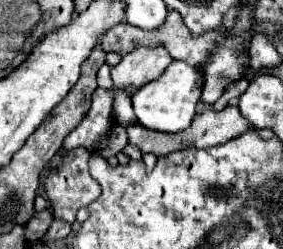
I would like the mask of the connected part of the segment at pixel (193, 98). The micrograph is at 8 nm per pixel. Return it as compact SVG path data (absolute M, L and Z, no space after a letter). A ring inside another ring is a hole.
M173 61L159 79L143 85L143 89L137 89L133 93L131 101L137 121L143 127L161 133L177 133L187 129L195 117L195 107L201 97L201 85L203 85L203 75L197 69L187 65L185 61Z

